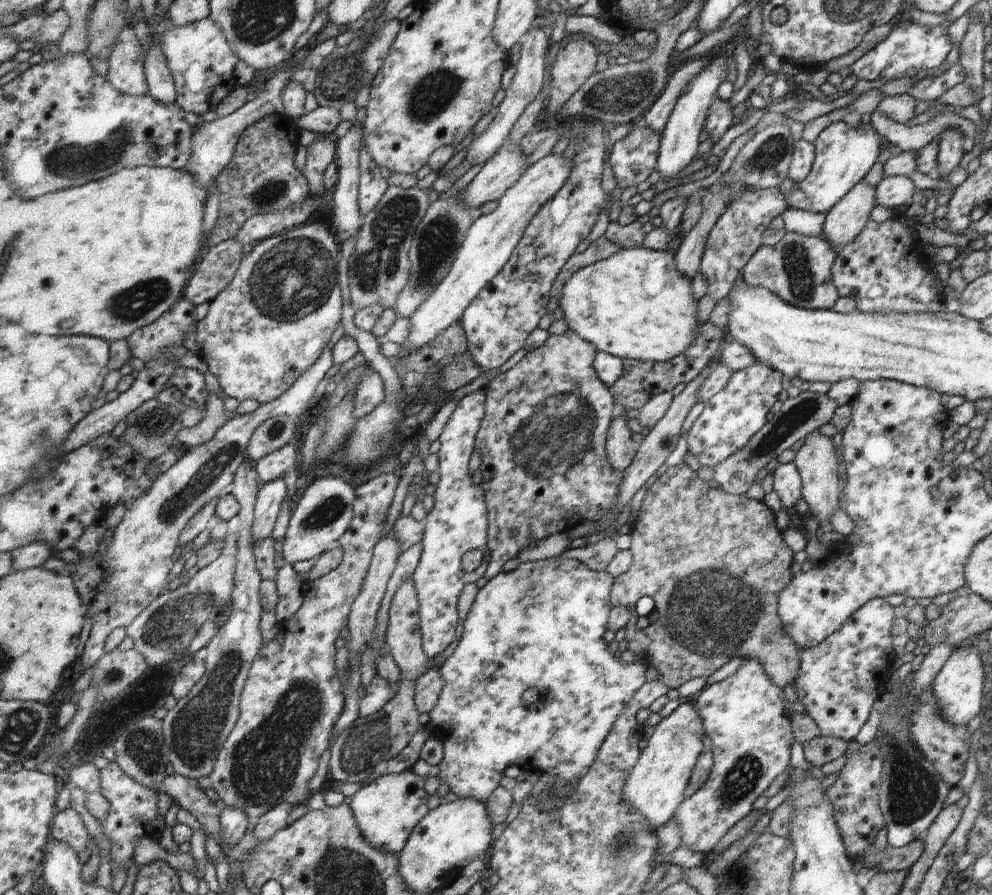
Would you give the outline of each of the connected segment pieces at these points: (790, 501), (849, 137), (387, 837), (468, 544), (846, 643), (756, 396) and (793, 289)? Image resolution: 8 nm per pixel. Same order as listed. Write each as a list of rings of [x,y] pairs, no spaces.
[[[793,462],[779,464],[775,468],[775,472],[771,474],[771,478],[773,478],[773,492],[781,500],[783,510],[791,512],[793,506],[797,504],[797,500],[803,498],[803,492],[801,492],[803,484],[801,484],[801,478],[799,478],[795,464]]]
[[[833,122],[819,132],[813,148],[815,160],[811,172],[805,180],[793,184],[793,190],[785,198],[785,202],[789,202],[791,210],[827,214],[843,196],[847,196],[847,192],[855,184],[859,184],[859,180],[865,178],[875,160],[879,160],[877,156],[883,150],[883,136],[875,128],[871,128],[871,124],[865,126],[863,122],[859,122],[855,128],[849,128],[845,122]]]
[[[407,770],[403,774],[383,776],[353,794],[349,806],[359,820],[357,824],[361,834],[373,844],[373,848],[381,848],[391,854],[401,854],[407,848],[415,828],[431,812],[431,796],[425,790],[425,780],[427,778],[417,776],[413,770]]]
[[[479,390],[461,400],[451,420],[443,428],[439,436],[443,448],[439,450],[439,474],[441,480],[435,492],[435,506],[427,516],[427,530],[423,538],[423,554],[421,562],[413,574],[413,582],[417,586],[419,600],[419,622],[421,622],[421,638],[423,652],[429,658],[445,652],[453,642],[459,626],[457,602],[465,588],[465,570],[463,556],[465,552],[479,548],[489,552],[489,508],[485,502],[485,490],[475,486],[471,480],[469,460],[477,450],[477,436],[487,416],[487,390]]]
[[[873,598],[855,610],[843,626],[813,648],[799,652],[799,674],[795,678],[797,702],[805,706],[805,714],[817,724],[821,738],[853,740],[867,722],[871,704],[885,692],[887,670],[895,654],[891,650],[893,606],[885,598]]]
[[[753,364],[749,368],[733,372],[727,386],[705,402],[703,412],[689,428],[687,452],[691,452],[701,466],[711,468],[721,464],[729,456],[741,452],[741,448],[763,428],[763,424],[767,424],[765,416],[773,402],[777,402],[777,394],[781,390],[781,376],[781,372],[763,364]]]
[[[787,232],[775,246],[761,246],[741,270],[745,286],[767,288],[771,294],[779,296],[783,302],[801,310],[831,310],[837,302],[837,288],[831,280],[831,266],[835,262],[835,248],[825,240],[825,236],[803,236]]]

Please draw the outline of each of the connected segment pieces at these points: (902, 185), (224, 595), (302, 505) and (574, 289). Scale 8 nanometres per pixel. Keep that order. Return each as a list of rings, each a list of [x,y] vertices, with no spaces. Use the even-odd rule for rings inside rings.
[[[885,176],[875,186],[875,206],[881,204],[885,208],[897,208],[901,204],[911,206],[917,186],[909,176]]]
[[[239,536],[227,538],[225,552],[219,560],[203,568],[187,586],[175,592],[161,594],[129,628],[127,634],[133,638],[135,650],[139,650],[149,666],[161,666],[169,660],[177,660],[177,654],[195,656],[205,654],[205,648],[219,634],[219,630],[229,622],[233,614],[233,592],[239,564]]]
[[[331,476],[331,478],[323,478],[323,480],[319,478],[317,482],[313,482],[305,490],[303,498],[299,500],[299,506],[293,510],[293,520],[291,520],[287,538],[283,542],[285,560],[289,564],[309,562],[323,556],[329,550],[331,542],[339,542],[355,518],[355,510],[353,510],[355,498],[357,498],[355,488],[341,478]]]
[[[627,248],[619,250],[611,258],[577,270],[563,286],[559,306],[563,310],[563,320],[573,334],[579,334],[585,342],[591,342],[597,352],[617,356],[621,360],[639,362],[667,362],[681,356],[697,338],[699,300],[691,294],[691,280],[683,276],[675,266],[675,256],[665,252],[655,252],[647,248]]]

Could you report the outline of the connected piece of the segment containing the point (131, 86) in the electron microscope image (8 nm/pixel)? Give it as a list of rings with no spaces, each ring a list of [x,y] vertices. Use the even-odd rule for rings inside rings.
[[[127,24],[121,38],[117,38],[115,52],[109,58],[109,74],[107,80],[123,94],[129,96],[145,96],[151,86],[147,82],[147,54],[141,48],[133,26]]]

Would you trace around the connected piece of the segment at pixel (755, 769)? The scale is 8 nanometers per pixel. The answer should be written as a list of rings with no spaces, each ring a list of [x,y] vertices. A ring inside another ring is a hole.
[[[745,658],[731,676],[705,686],[691,700],[713,744],[713,766],[703,788],[675,810],[675,820],[681,828],[681,846],[687,844],[693,852],[709,854],[723,834],[753,810],[751,804],[755,798],[787,768],[795,736],[791,734],[793,728],[787,710],[783,710],[783,700],[783,690],[769,680],[759,660],[753,658]]]

